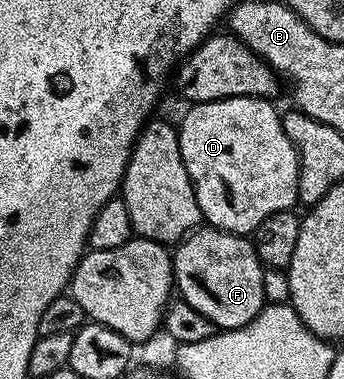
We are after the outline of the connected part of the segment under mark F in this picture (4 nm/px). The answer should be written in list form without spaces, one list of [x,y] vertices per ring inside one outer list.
[[[200,226],[179,241],[173,252],[175,265],[175,283],[178,295],[193,309],[215,324],[216,329],[226,330],[240,328],[265,307],[263,297],[263,273],[265,266],[259,261],[254,243],[247,236],[235,236],[231,232],[223,232],[220,228]]]

